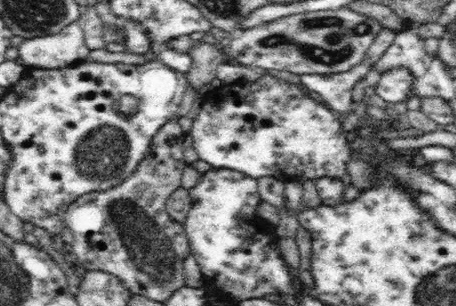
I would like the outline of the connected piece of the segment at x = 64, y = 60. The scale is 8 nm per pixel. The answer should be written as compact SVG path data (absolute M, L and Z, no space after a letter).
M73 20L55 35L25 39L18 49L24 66L49 70L74 67L87 61L91 52L78 20Z

